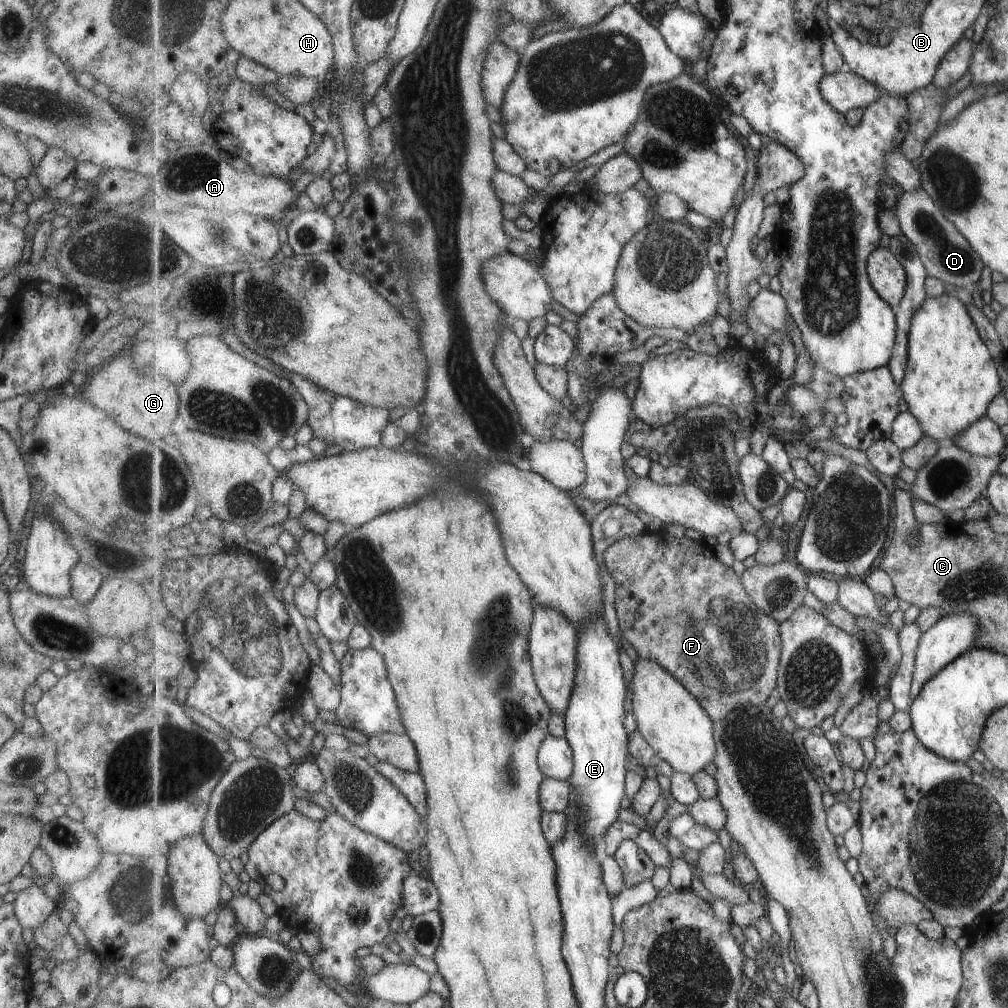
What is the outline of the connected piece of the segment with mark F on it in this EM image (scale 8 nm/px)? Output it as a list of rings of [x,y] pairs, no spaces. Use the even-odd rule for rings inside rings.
[[[645,530],[637,536],[626,536],[621,540],[614,542],[606,552],[606,564],[609,572],[616,580],[616,607],[620,618],[621,632],[628,642],[637,650],[639,658],[657,661],[665,670],[675,675],[694,695],[699,699],[701,706],[711,715],[714,722],[727,718],[735,709],[745,705],[761,706],[769,700],[778,685],[778,666],[782,657],[783,641],[780,623],[771,615],[766,615],[755,604],[754,598],[747,592],[742,581],[742,575],[739,576],[731,566],[727,566],[716,553],[713,547],[710,547],[703,541],[691,540],[687,536],[675,538],[666,530]]]

